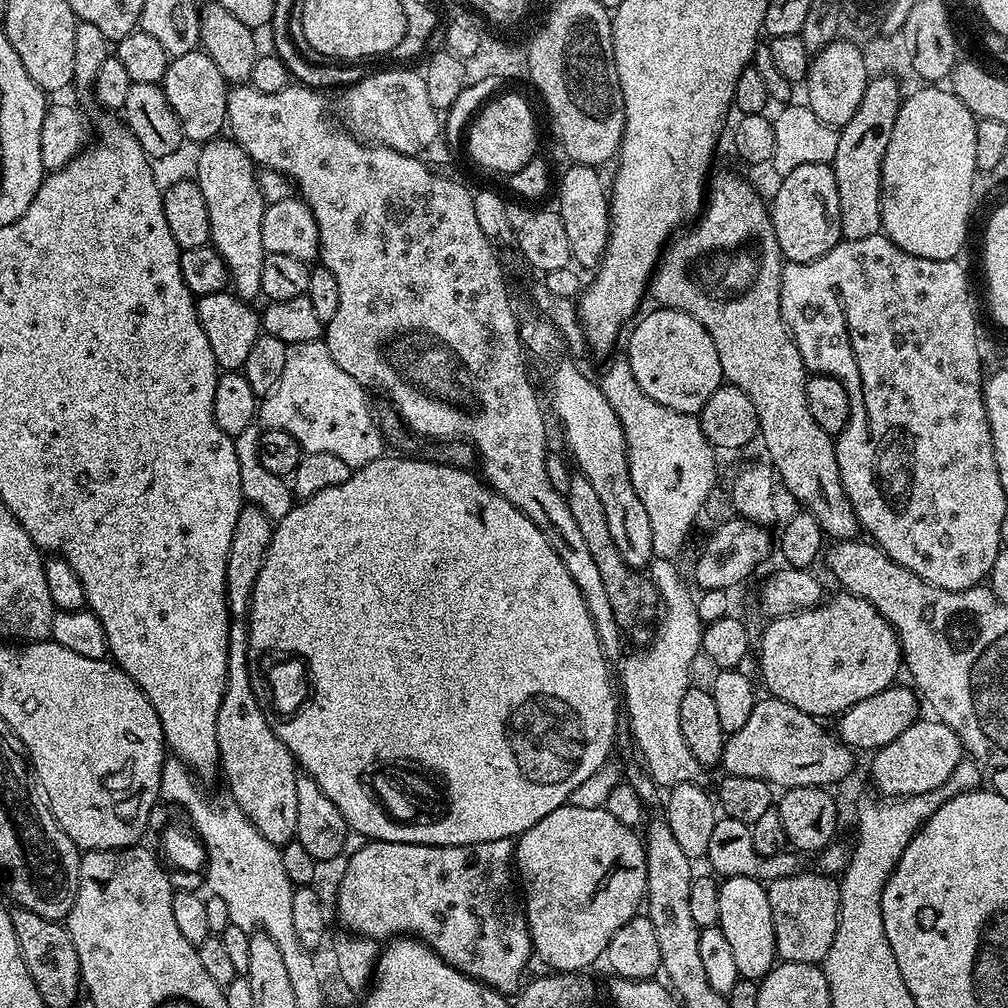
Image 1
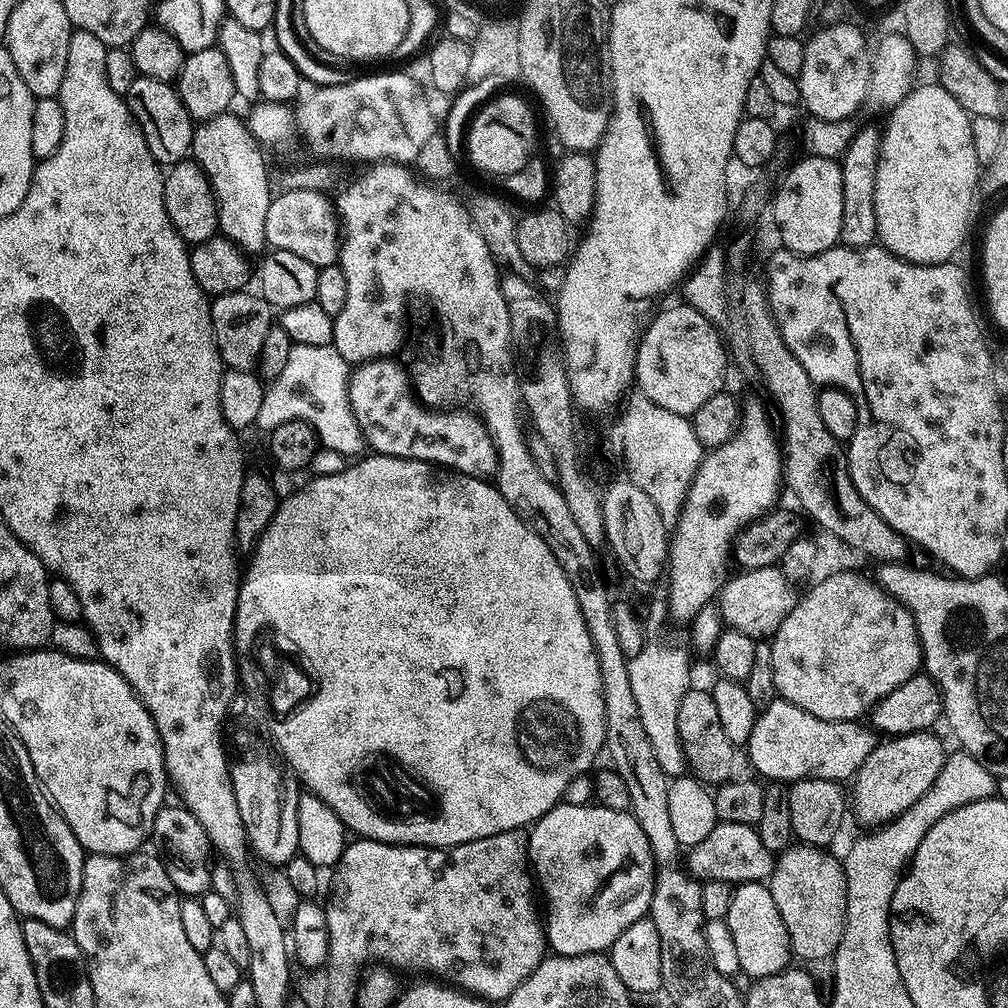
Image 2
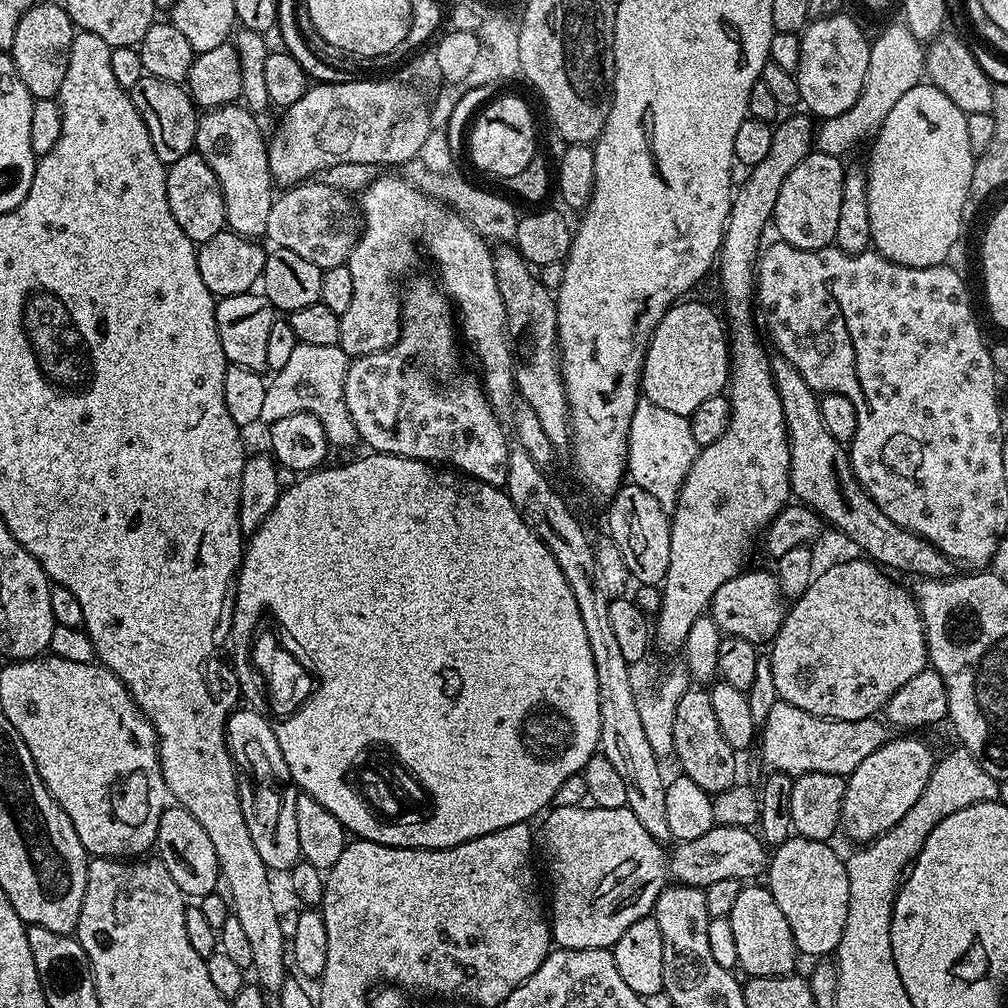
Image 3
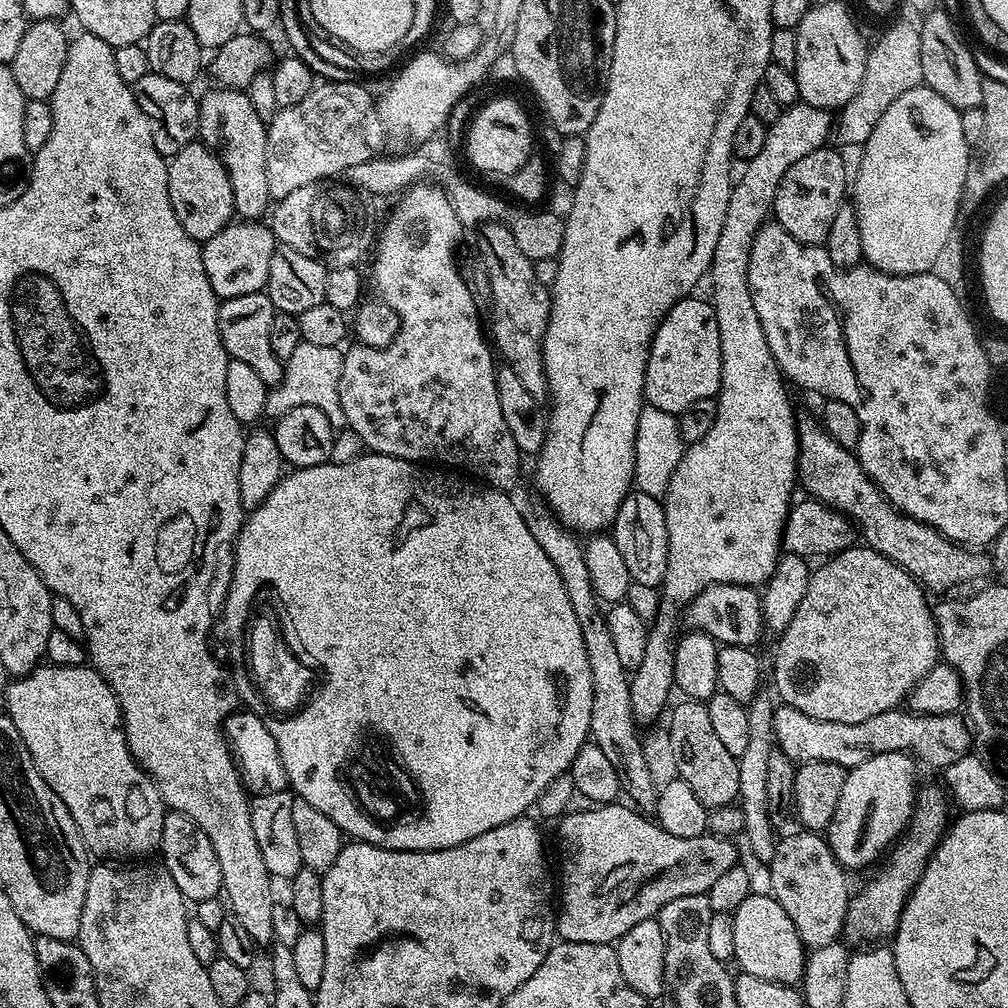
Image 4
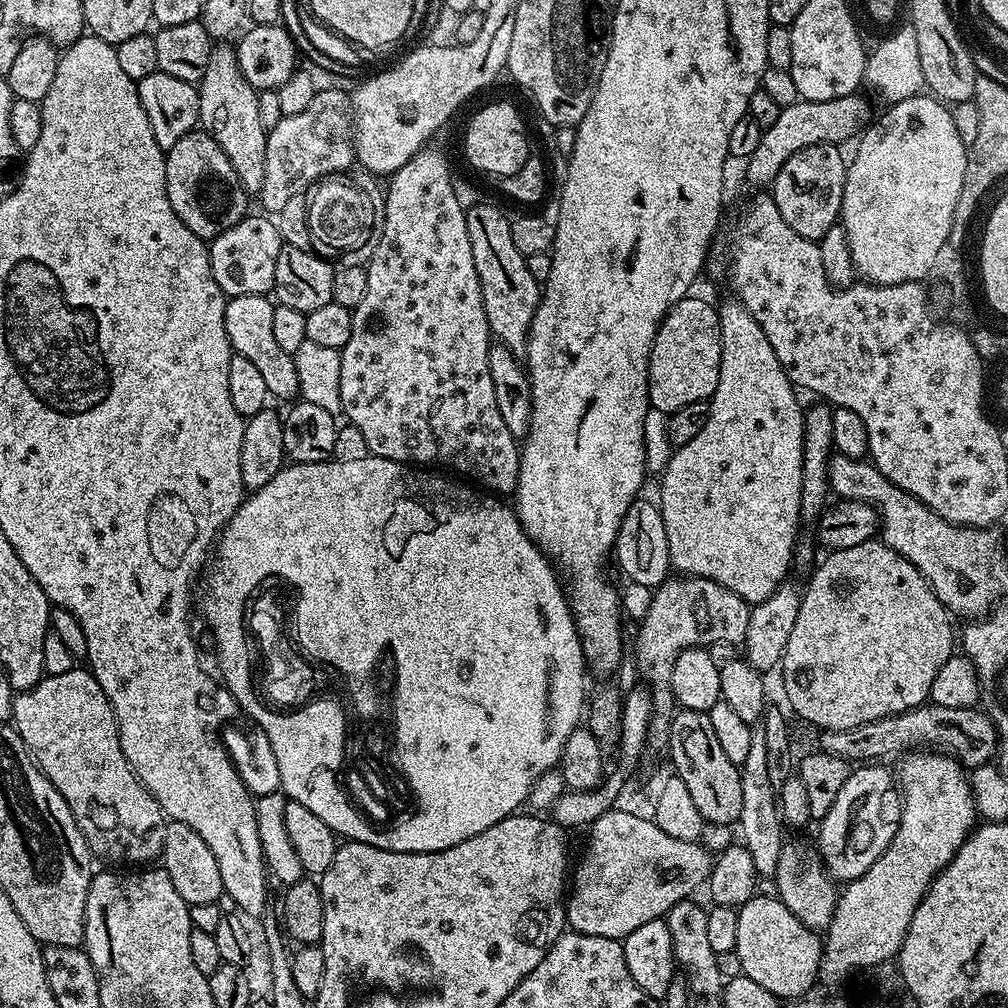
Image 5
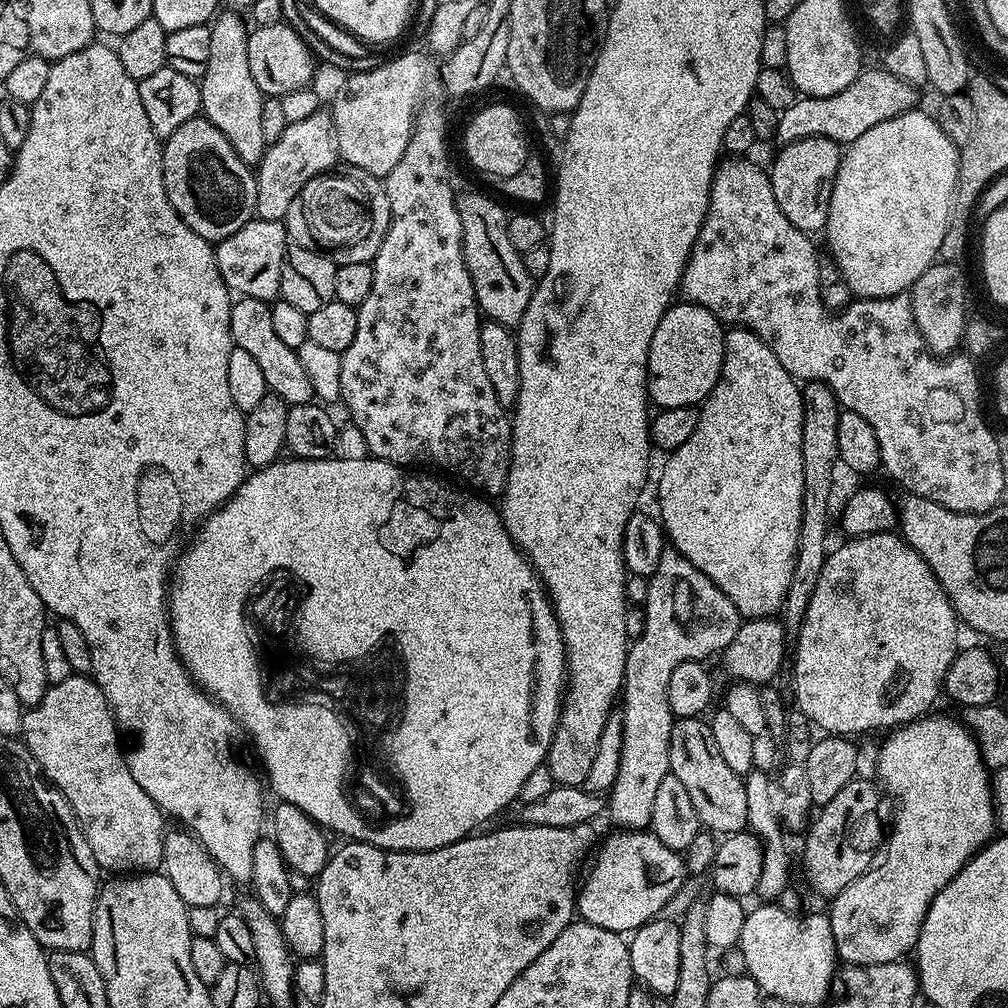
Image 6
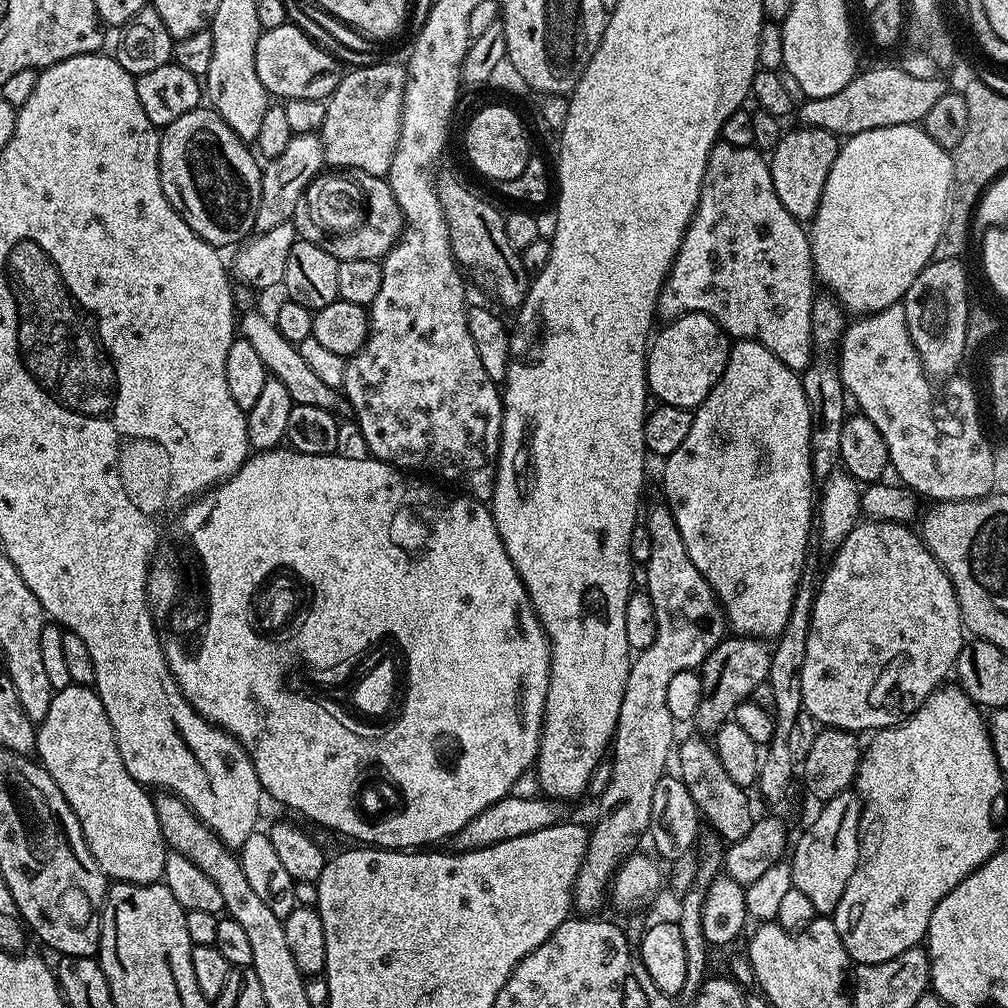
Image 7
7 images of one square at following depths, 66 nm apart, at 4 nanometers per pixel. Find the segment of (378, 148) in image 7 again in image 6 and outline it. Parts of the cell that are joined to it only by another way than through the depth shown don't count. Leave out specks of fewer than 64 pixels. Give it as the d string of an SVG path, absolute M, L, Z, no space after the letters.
M416 52L393 55L375 66L351 73L349 80L340 88L336 101L330 107L332 125L336 128L336 150L341 161L361 168L372 178L383 178L398 166L398 158L406 154L406 146L416 126L416 118L421 111L420 99L424 96L424 60Z

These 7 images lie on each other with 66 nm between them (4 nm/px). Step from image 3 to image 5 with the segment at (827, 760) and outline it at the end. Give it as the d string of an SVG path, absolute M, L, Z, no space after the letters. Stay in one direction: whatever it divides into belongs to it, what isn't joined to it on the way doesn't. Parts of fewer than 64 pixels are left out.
M925 702L920 707L911 708L902 714L894 714L886 718L878 718L874 722L866 722L862 726L854 726L850 730L824 732L821 737L819 747L823 751L832 756L840 756L849 762L880 762L885 759L883 756L897 755L896 757L899 757L917 746L927 746L932 750L943 750L947 755L959 760L961 765L973 769L979 764L989 763L998 752L996 727L992 725L992 719L979 707L951 708L950 706L938 706L931 702Z

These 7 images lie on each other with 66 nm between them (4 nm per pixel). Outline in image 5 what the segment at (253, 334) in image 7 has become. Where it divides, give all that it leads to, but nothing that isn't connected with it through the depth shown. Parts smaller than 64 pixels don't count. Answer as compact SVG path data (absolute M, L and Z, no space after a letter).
M240 295L231 297L226 302L226 334L233 351L249 359L265 379L266 388L273 399L293 401L300 391L295 357L279 346L274 339L275 305L268 296Z

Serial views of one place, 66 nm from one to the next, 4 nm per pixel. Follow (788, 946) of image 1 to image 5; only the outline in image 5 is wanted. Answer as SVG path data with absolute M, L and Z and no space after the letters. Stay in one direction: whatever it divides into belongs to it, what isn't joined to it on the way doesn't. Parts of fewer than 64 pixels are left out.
M785 841L772 880L776 883L777 897L804 925L816 932L827 929L836 909L838 888L811 843Z

